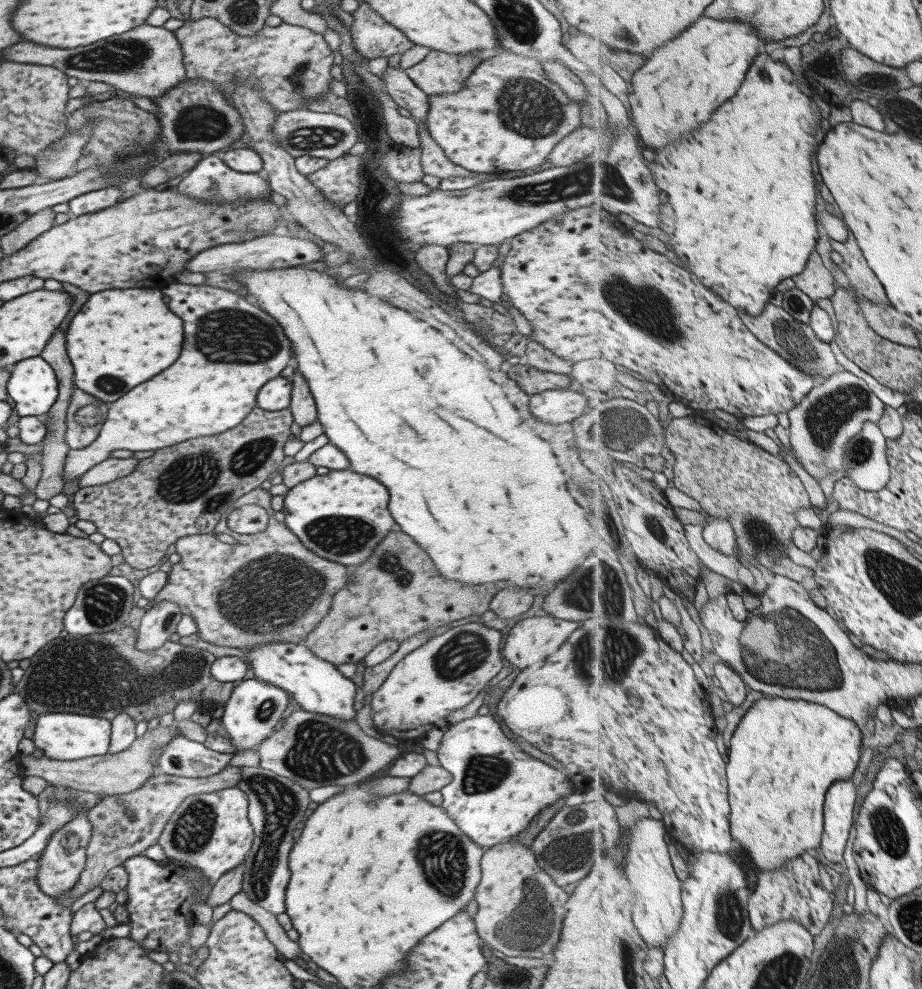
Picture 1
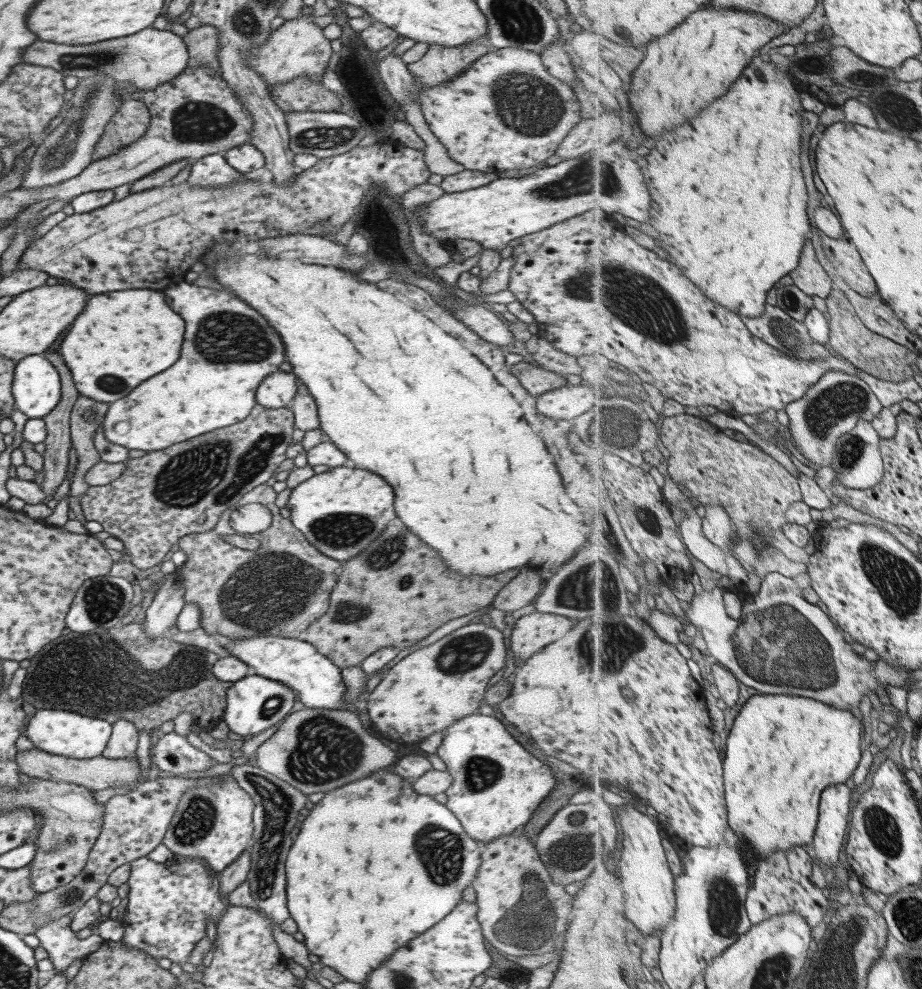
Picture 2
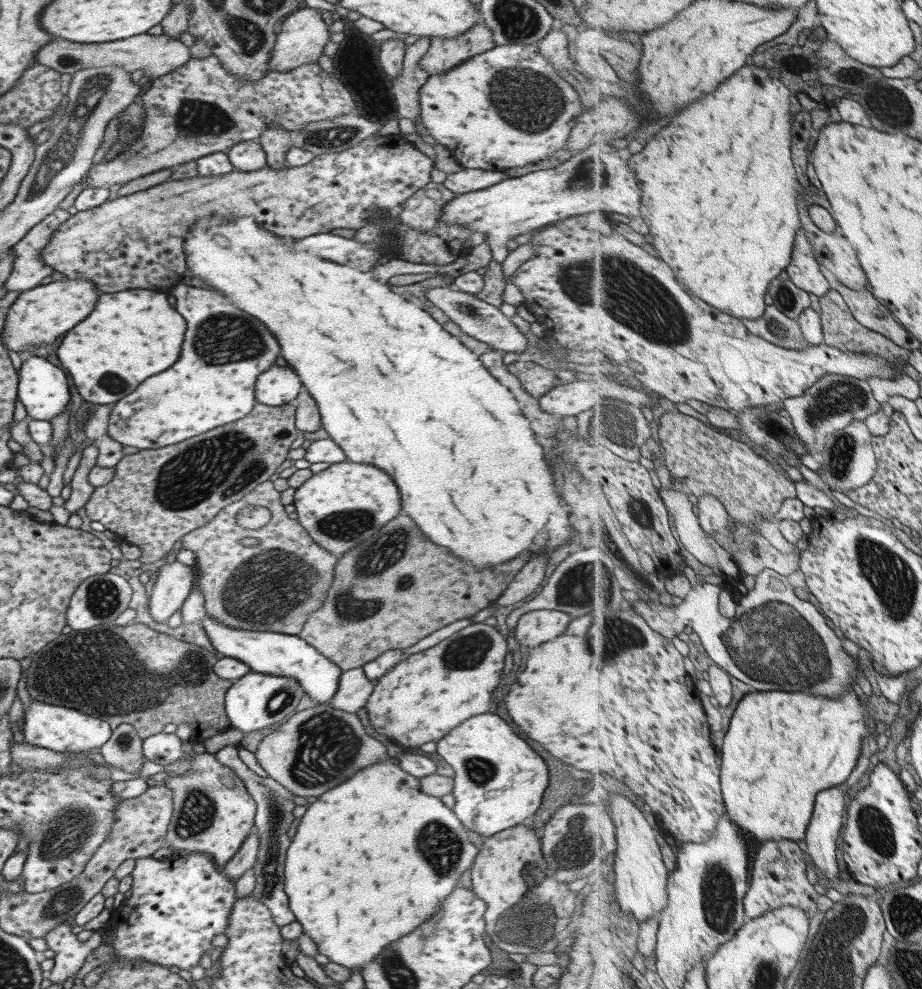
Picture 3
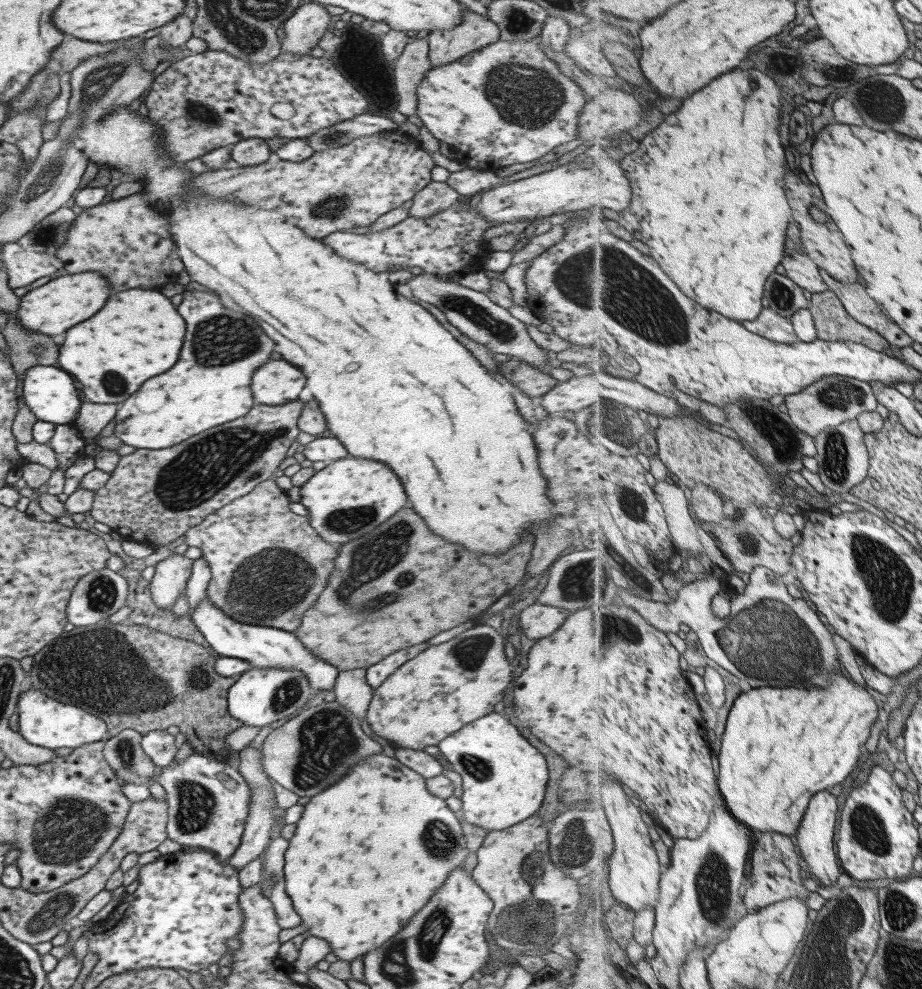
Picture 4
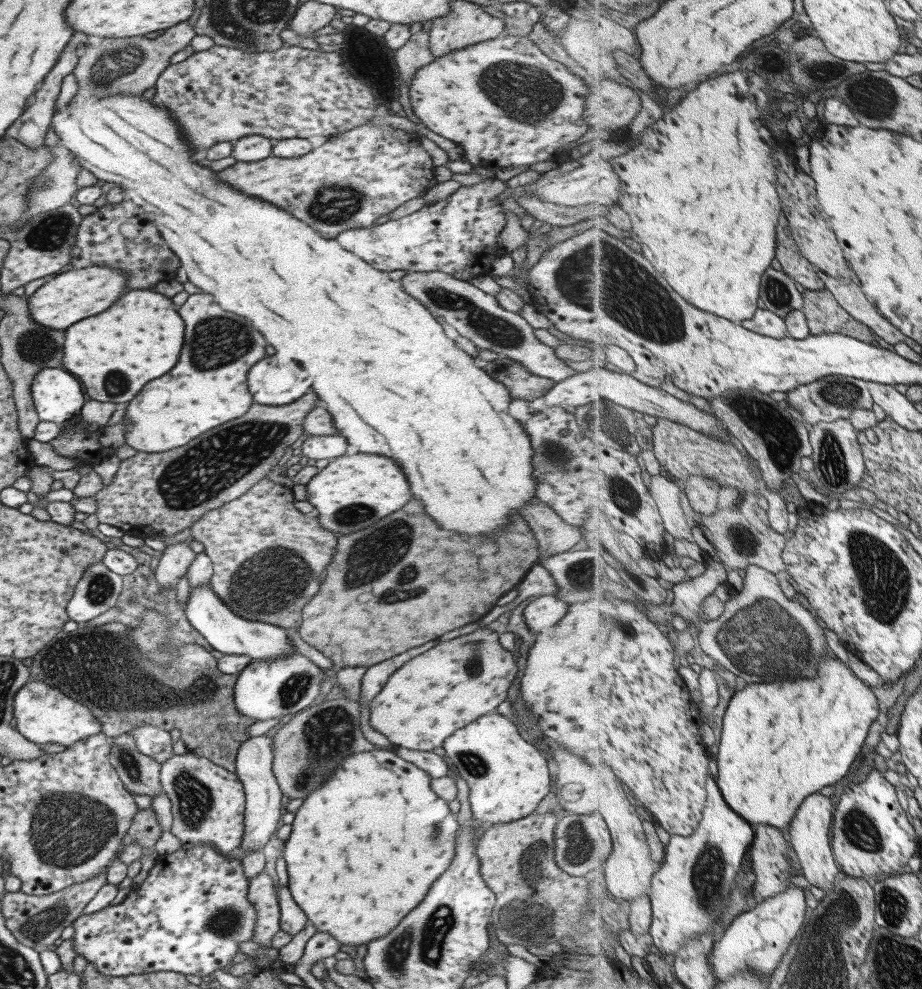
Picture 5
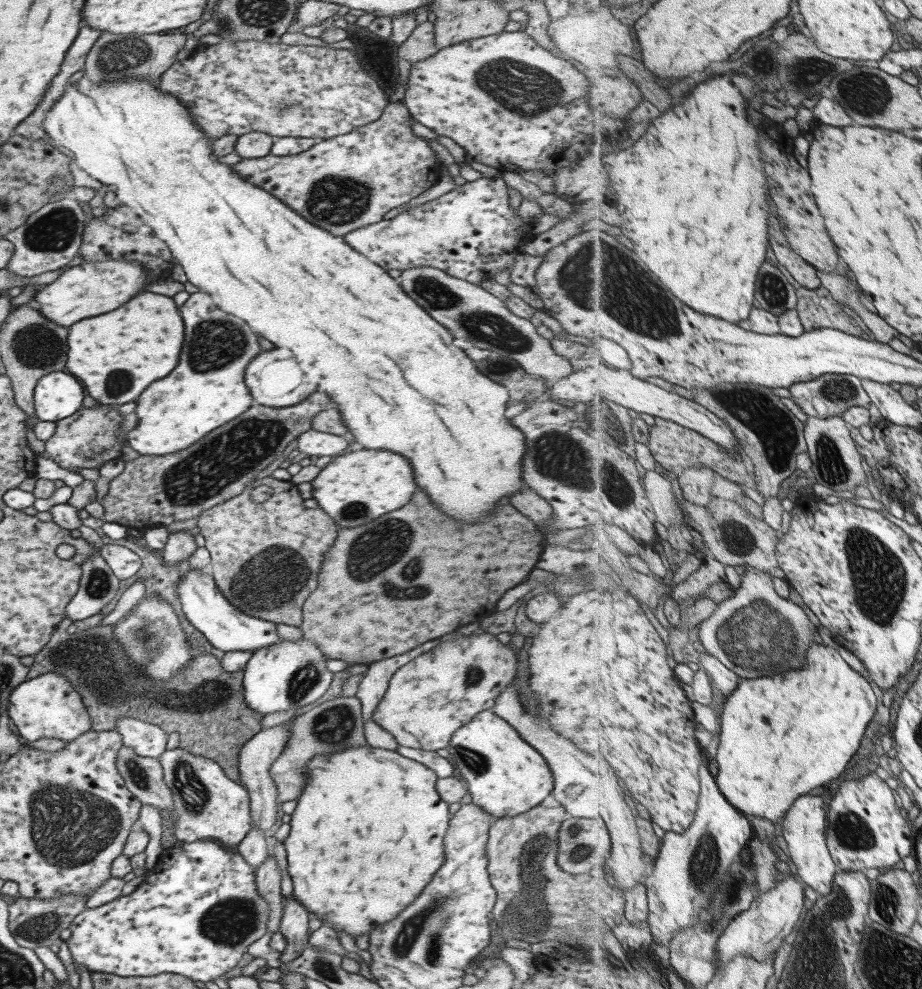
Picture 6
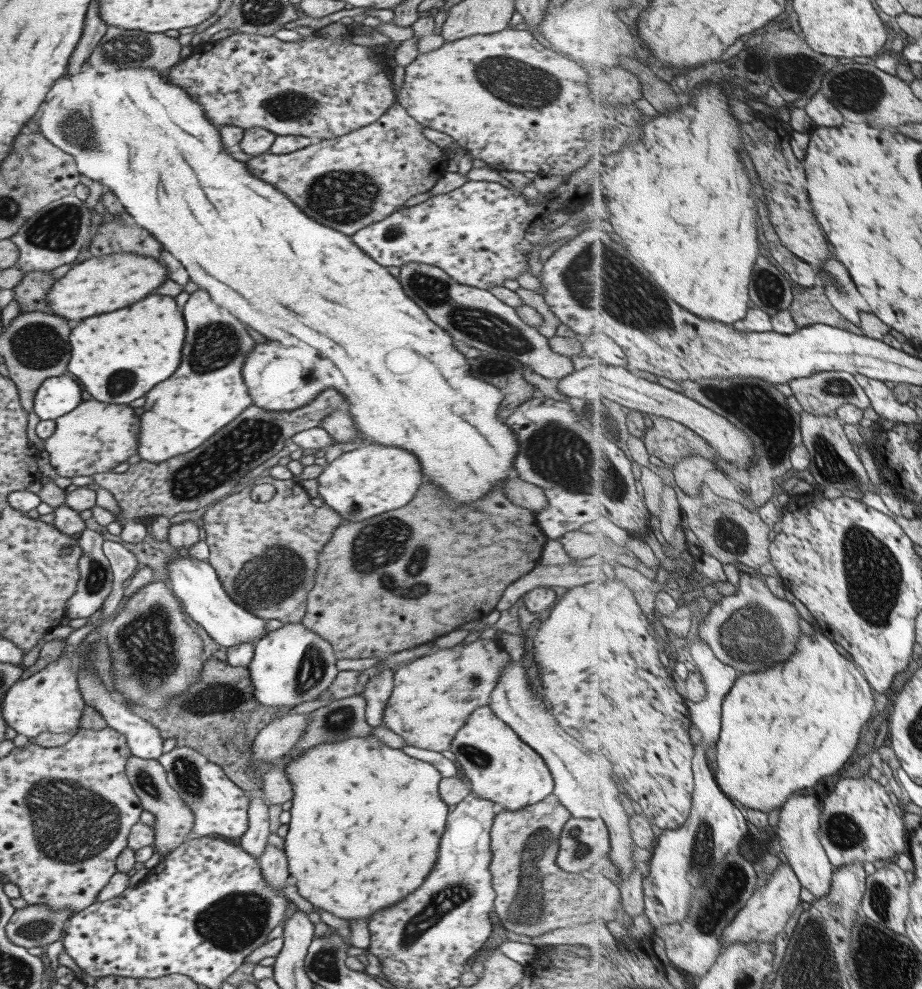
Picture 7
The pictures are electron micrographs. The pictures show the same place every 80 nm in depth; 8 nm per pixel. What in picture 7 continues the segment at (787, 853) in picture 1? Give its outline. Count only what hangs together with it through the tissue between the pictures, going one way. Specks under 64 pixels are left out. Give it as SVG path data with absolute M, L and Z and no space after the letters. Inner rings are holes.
M821 630L814 631L812 636L805 636L801 634L799 637L798 650L792 654L790 660L785 662L778 662L774 664L773 668L766 668L757 674L741 674L736 680L736 685L733 686L732 692L728 694L722 706L722 731L720 739L715 746L719 748L716 751L716 764L718 769L716 772L717 783L720 784L721 790L733 800L739 801L742 806L752 808L753 810L760 810L761 812L771 812L775 808L781 809L784 804L799 790L805 790L805 788L813 788L817 786L817 782L825 776L833 776L837 774L845 762L853 756L857 744L859 744L859 738L863 738L861 730L863 726L869 722L875 710L875 696L873 696L873 689L868 681L868 678L864 675L863 670L852 660L845 658L843 654L837 650L835 642L829 639Z

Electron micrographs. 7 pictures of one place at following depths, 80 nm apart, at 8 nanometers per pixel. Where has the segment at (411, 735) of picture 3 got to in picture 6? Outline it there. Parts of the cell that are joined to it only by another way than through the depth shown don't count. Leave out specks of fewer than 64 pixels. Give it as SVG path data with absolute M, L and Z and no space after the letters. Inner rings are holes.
M493 634L460 636L440 642L395 670L389 679L381 700L375 706L371 719L393 736L399 746L417 750L435 751L446 748L448 740L460 726L467 724L482 710L490 709L497 695L515 678L517 655Z

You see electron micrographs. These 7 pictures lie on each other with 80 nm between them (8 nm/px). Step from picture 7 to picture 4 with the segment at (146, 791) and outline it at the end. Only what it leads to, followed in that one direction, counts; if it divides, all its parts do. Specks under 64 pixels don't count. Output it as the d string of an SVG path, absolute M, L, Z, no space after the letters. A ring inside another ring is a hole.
M132 728L120 730L104 740L102 753L120 782L148 787L156 767L141 750L141 737Z

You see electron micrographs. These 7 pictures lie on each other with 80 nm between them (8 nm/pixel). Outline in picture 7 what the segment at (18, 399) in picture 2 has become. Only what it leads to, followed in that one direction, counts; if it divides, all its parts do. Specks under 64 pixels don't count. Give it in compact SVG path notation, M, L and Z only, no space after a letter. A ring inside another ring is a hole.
M59 375L45 378L35 391L32 411L40 420L55 420L73 410L81 400L78 381Z

